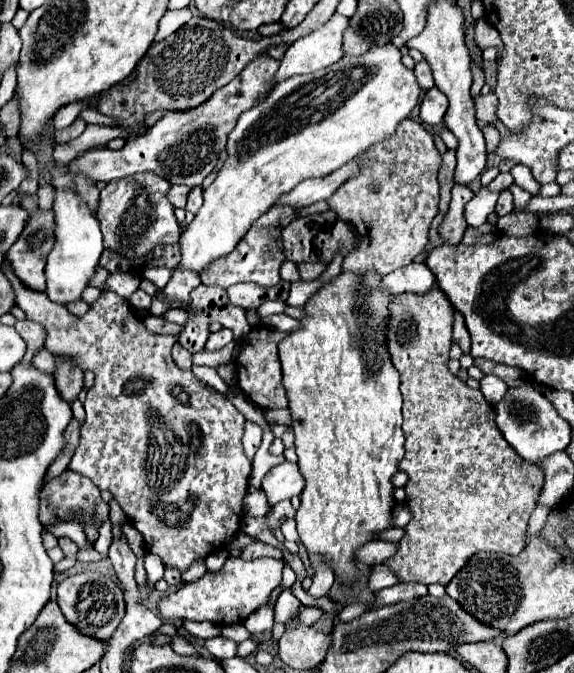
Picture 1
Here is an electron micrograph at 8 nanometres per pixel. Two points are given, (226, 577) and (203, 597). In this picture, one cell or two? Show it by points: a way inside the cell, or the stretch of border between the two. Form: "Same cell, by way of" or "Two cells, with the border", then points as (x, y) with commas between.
Same cell, by way of (217, 602), (202, 600)

